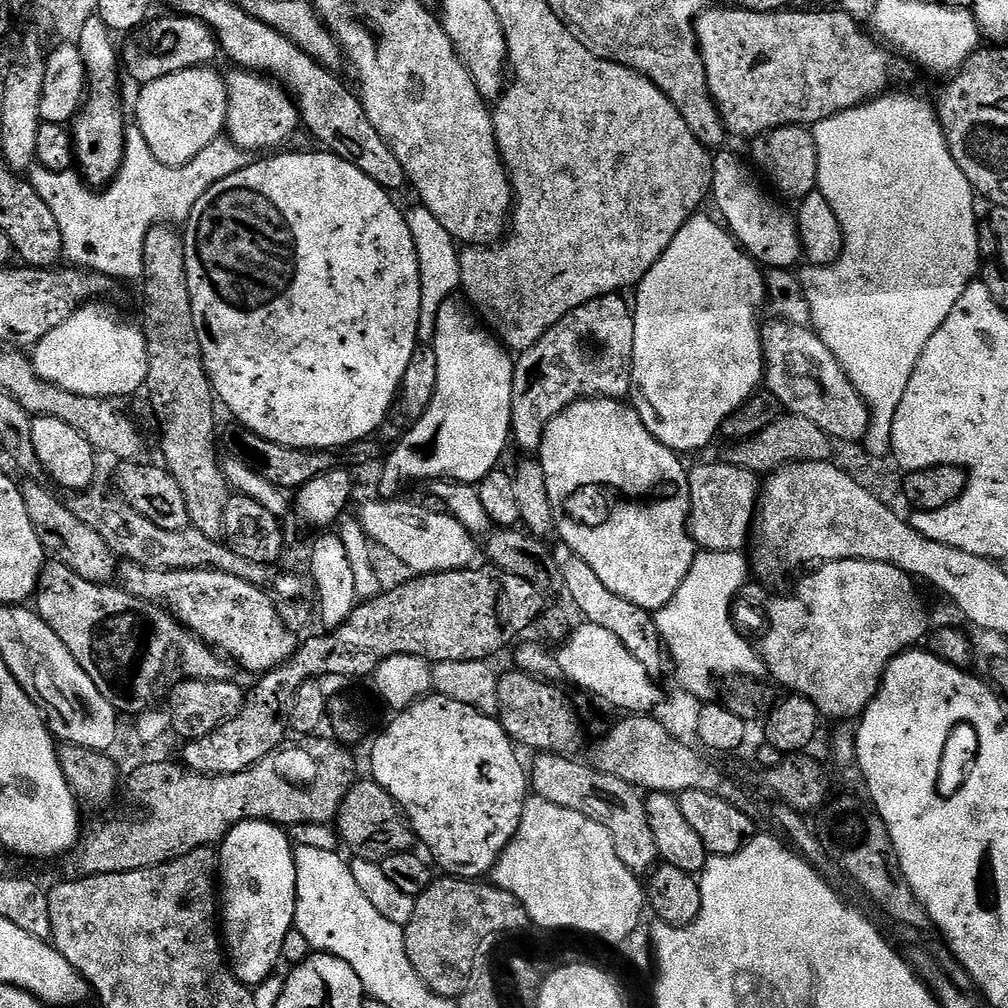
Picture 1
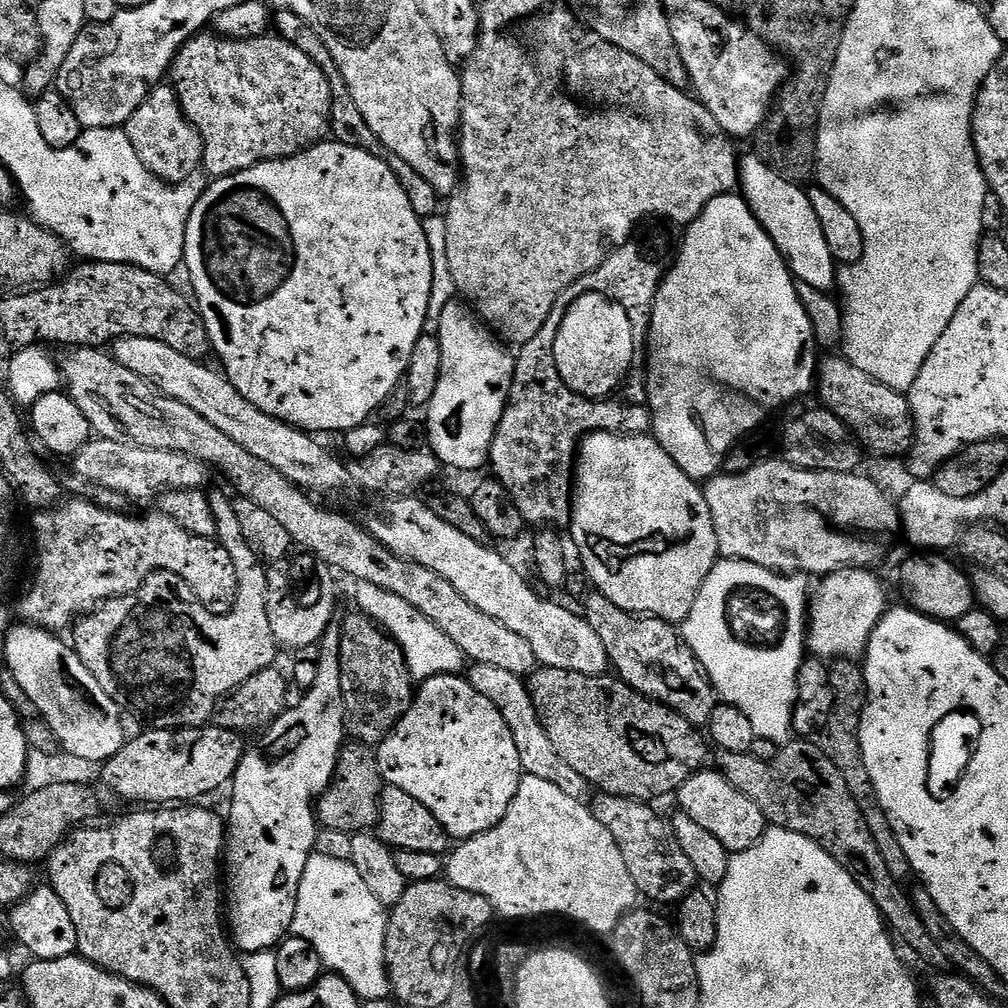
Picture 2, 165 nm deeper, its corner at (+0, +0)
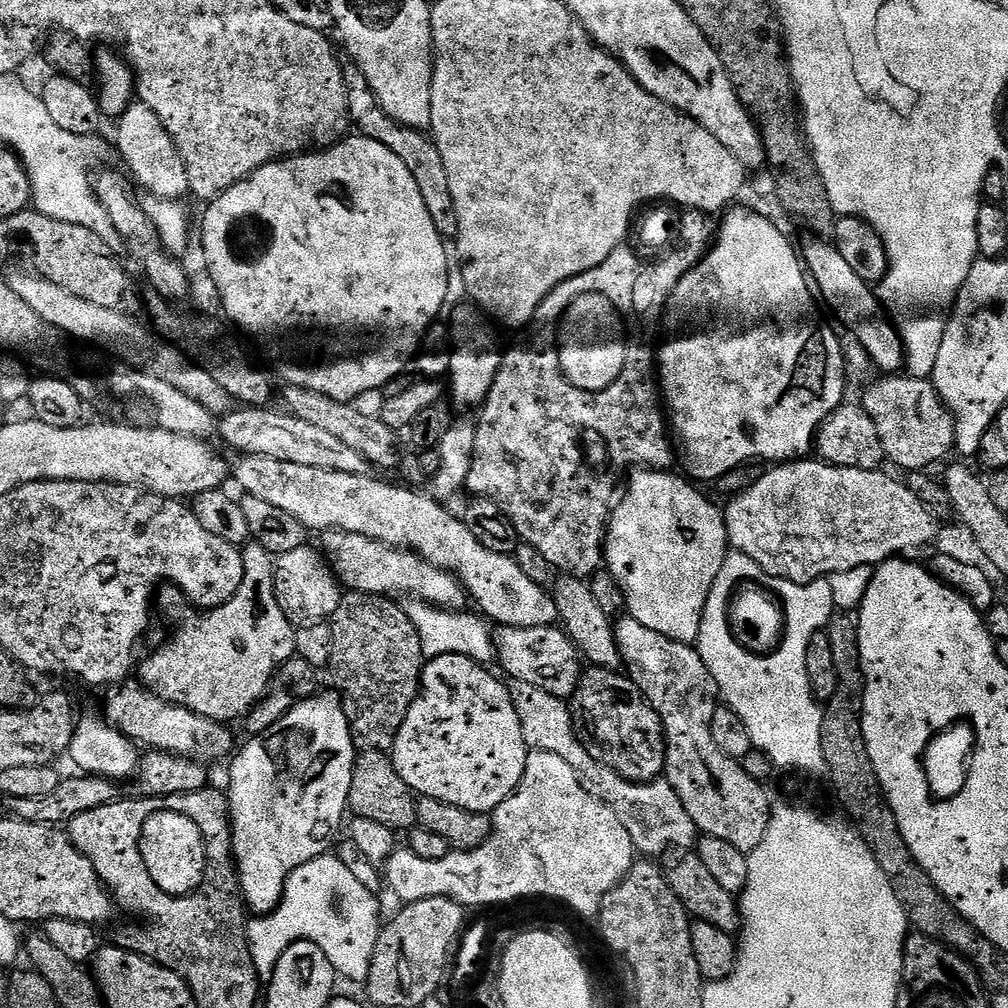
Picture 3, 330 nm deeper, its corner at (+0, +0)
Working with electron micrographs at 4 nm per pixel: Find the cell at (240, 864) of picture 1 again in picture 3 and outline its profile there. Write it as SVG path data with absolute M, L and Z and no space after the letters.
M321 691L319 694L311 696L309 700L302 700L299 704L294 705L293 708L285 712L277 720L269 732L251 737L247 741L249 744L241 752L239 749L230 760L232 769L228 772L226 795L228 797L228 811L232 818L232 854L236 857L236 875L240 877L240 894L244 898L245 905L251 911L253 908L256 911L253 913L256 914L267 914L276 909L284 896L284 887L290 878L290 874L294 870L298 870L298 866L302 866L314 858L325 855L333 847L334 841L332 842L332 839L335 838L336 831L339 830L340 823L344 820L344 812L346 816L346 813L349 811L348 795L350 794L352 771L356 768L358 750L352 741L350 726L348 725L348 719L344 713L344 705L341 704L339 695L333 694L331 691L329 691L330 693L323 692Z

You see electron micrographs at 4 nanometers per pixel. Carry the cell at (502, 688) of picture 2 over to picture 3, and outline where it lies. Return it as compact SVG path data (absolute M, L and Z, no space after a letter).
M512 680L508 684L508 693L522 726L522 738L529 749L566 758L566 763L578 774L582 790L614 810L618 822L626 826L626 834L630 834L632 844L641 857L660 858L656 856L662 855L667 848L695 849L698 839L696 827L690 814L686 814L686 806L682 806L682 798L678 798L674 786L670 786L667 779L653 780L651 784L635 784L624 780L602 762L590 758L590 750L582 746L572 725L571 707L561 697L546 694L546 690L538 690L538 686L530 686L530 682L521 680Z

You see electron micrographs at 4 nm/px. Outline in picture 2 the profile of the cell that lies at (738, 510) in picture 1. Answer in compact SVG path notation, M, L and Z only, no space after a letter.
M783 458L763 460L758 466L746 470L746 474L734 474L733 476L717 474L703 485L702 491L706 498L706 506L710 508L710 518L712 519L714 534L718 540L720 556L725 560L754 562L758 566L762 566L771 572L778 572L782 576L799 576L804 578L816 576L815 578L823 578L831 572L837 572L843 568L868 568L872 566L876 559L879 561L882 556L880 540L876 536L888 536L891 532L899 533L902 528L901 516L897 505L889 500L887 496L884 496L882 490L865 475L857 474L856 472L810 472L801 468L795 468L795 466Z

